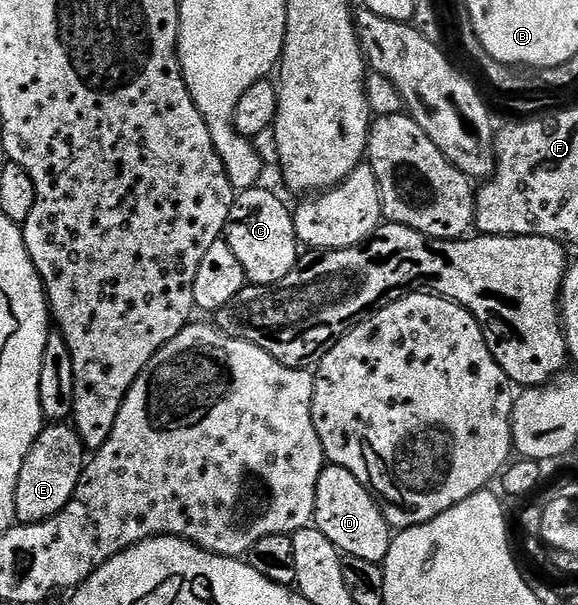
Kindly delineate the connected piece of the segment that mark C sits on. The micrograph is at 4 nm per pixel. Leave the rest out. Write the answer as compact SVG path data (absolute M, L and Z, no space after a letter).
M255 186L241 189L234 198L224 239L232 246L232 254L236 254L240 266L244 266L244 274L251 285L280 282L298 266L300 245L294 214L291 205L286 205L280 197L278 192Z

